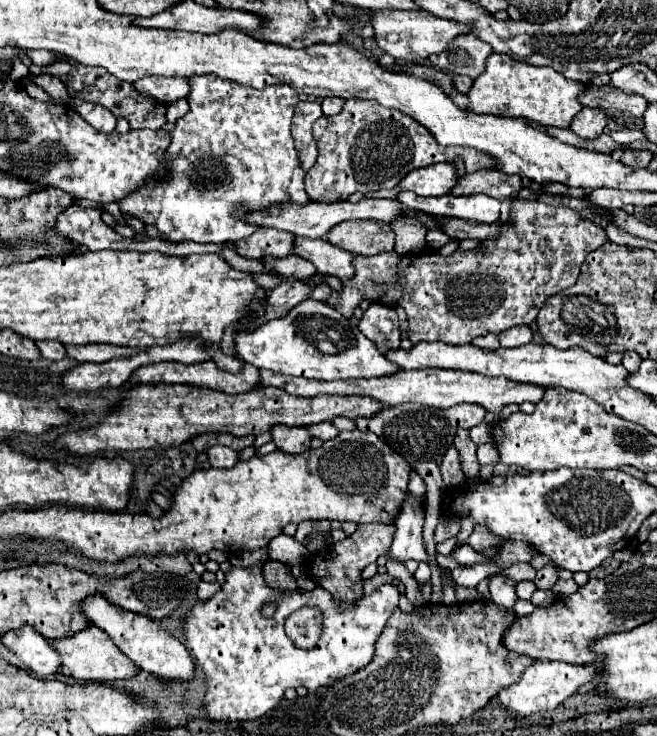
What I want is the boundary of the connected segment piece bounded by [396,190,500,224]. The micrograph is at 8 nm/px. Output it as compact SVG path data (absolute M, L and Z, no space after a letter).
M402 190L396 196L396 200L410 206L410 208L414 208L414 210L426 210L430 214L466 218L466 220L474 220L474 222L492 224L500 218L500 202L490 198L490 196L484 196L484 194L422 198L414 192Z

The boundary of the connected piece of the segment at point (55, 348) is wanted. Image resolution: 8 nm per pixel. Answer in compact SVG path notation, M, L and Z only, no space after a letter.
M42 340L42 342L36 342L36 344L40 348L42 358L48 358L48 360L62 360L62 358L66 358L66 348L60 342Z

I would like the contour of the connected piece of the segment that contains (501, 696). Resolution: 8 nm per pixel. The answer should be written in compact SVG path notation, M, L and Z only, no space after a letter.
M536 660L532 666L524 670L518 682L512 686L500 690L492 702L498 702L504 710L518 714L518 716L532 716L538 712L554 710L560 702L564 702L568 696L572 696L580 686L592 682L596 678L596 668L594 666L576 666L576 664L566 664L566 662L542 662Z

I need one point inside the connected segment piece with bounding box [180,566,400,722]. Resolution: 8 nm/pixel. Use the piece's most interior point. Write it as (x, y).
(249, 662)

